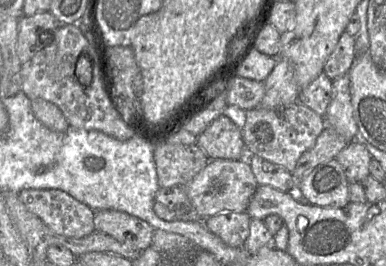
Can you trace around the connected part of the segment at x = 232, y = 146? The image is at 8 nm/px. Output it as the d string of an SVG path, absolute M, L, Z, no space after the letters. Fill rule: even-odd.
M220 116L214 120L199 136L196 145L210 160L246 158L249 163L249 154L246 153L241 129L227 116Z

